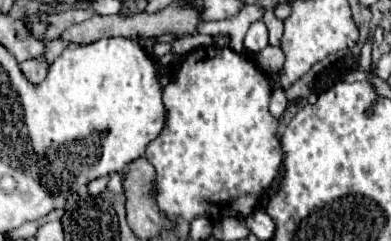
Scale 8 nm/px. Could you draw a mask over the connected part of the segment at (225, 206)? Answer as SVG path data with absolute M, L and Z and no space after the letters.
M198 48L182 60L178 76L164 88L164 130L146 150L148 162L156 168L156 202L166 216L182 216L192 222L196 216L211 219L211 211L214 221L250 215L282 166L280 140L276 138L278 118L268 112L270 94L266 74L230 48Z

